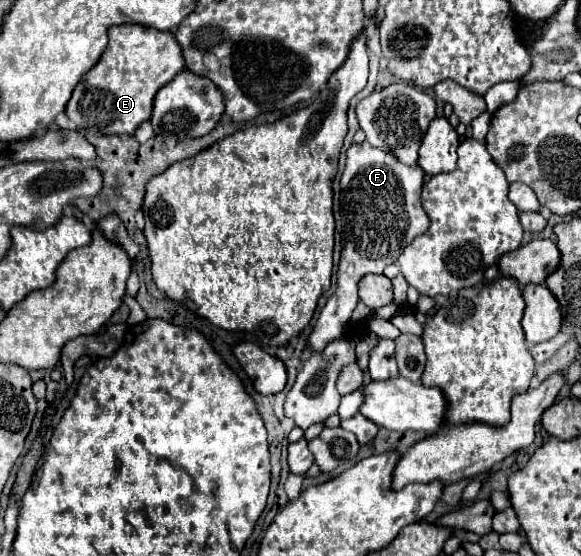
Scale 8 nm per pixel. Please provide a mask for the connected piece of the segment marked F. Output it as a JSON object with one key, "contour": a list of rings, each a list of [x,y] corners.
{"contour":[[[368,142],[352,144],[348,148],[346,170],[340,178],[340,206],[344,228],[338,266],[338,288],[322,308],[308,338],[308,348],[312,352],[322,352],[326,344],[344,334],[358,302],[358,282],[362,280],[362,276],[382,274],[388,264],[398,260],[408,242],[428,230],[430,220],[420,202],[420,192],[424,186],[422,172],[424,170],[420,166],[406,166],[390,152],[382,152]]]}

